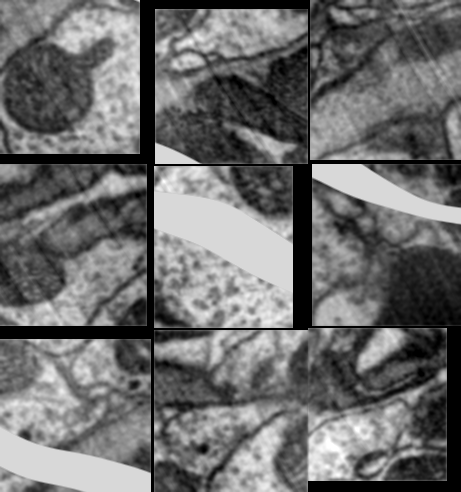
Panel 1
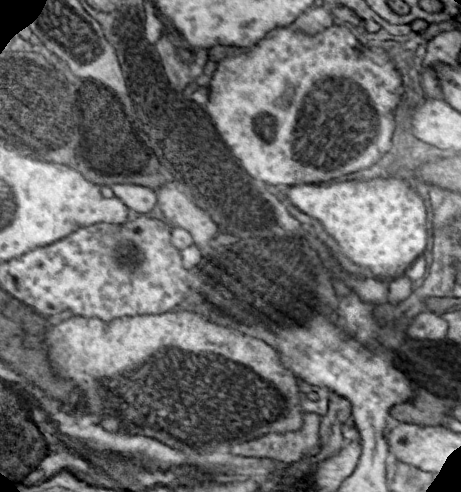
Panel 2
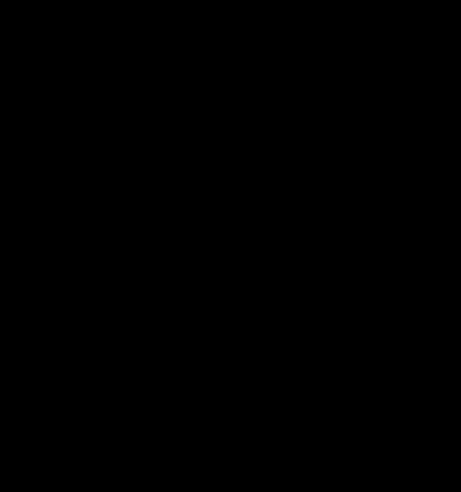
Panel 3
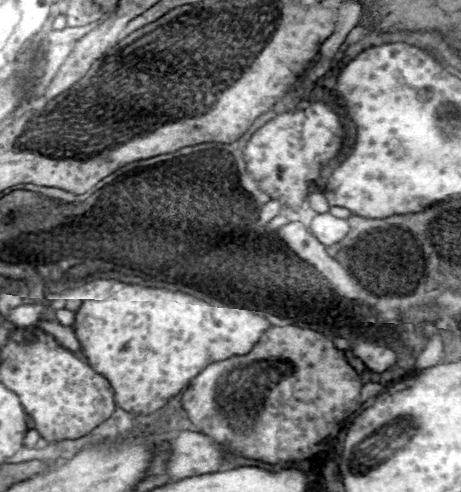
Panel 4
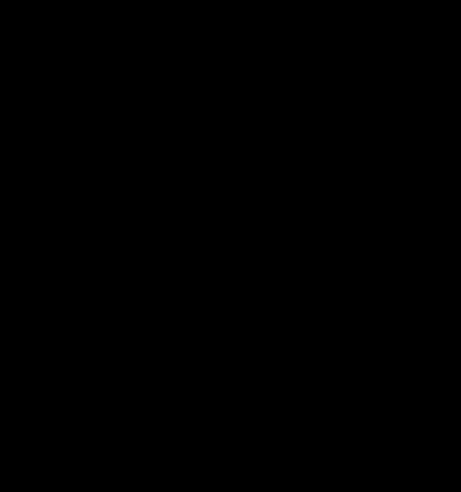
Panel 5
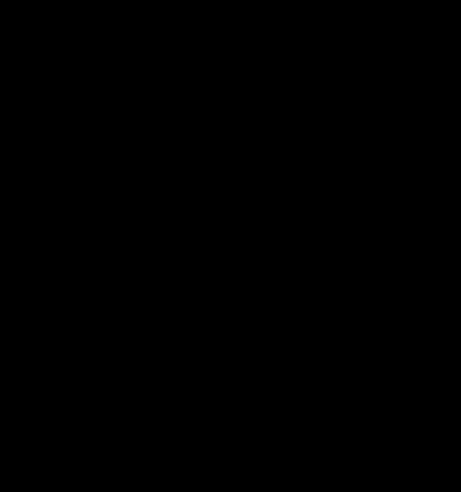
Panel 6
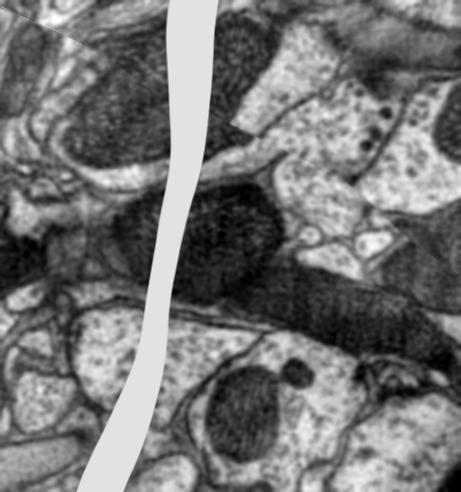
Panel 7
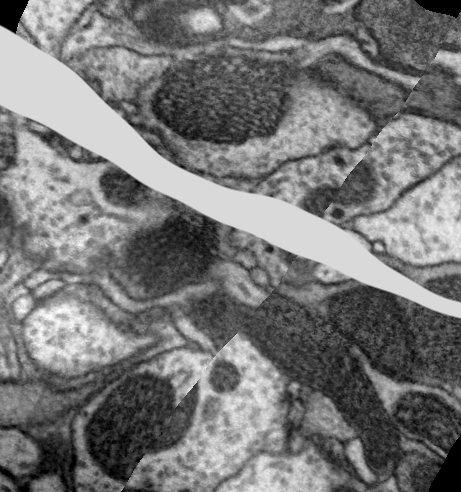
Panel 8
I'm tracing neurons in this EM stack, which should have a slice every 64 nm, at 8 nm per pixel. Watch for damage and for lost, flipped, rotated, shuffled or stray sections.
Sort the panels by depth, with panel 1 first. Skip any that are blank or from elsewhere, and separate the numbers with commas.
1, 8, 2, 7, 4

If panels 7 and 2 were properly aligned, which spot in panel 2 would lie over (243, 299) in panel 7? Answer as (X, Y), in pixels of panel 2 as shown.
(270, 225)

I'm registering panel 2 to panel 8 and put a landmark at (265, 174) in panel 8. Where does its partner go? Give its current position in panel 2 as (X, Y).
(182, 306)

